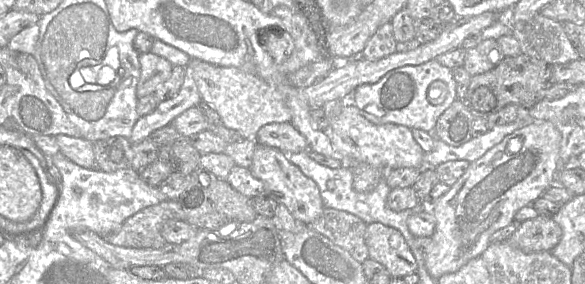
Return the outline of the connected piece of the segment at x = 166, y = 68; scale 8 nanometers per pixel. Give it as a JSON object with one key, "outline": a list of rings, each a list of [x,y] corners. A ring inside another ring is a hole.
{"outline":[[[152,52],[138,56],[140,63],[140,78],[136,87],[138,99],[153,94],[157,88],[172,74],[173,65],[163,57]]]}

